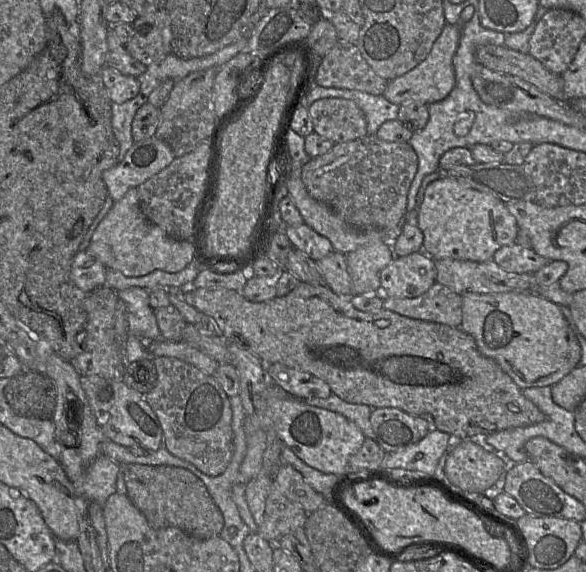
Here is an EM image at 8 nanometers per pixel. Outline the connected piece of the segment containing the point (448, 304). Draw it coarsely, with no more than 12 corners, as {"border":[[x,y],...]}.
{"border":[[438,282],[415,298],[384,297],[383,308],[451,327],[461,295]]}

